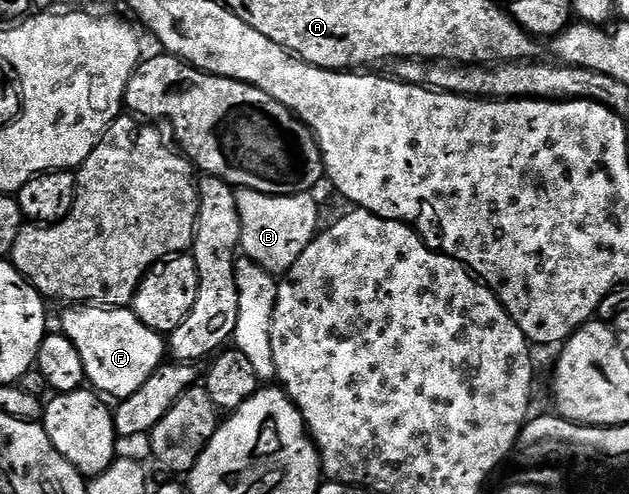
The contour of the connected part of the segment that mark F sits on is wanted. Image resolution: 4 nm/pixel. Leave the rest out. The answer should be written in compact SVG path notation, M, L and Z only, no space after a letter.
M76 305L64 310L61 332L81 354L90 388L104 398L122 399L135 394L168 356L169 345L164 334L145 327L134 308Z

